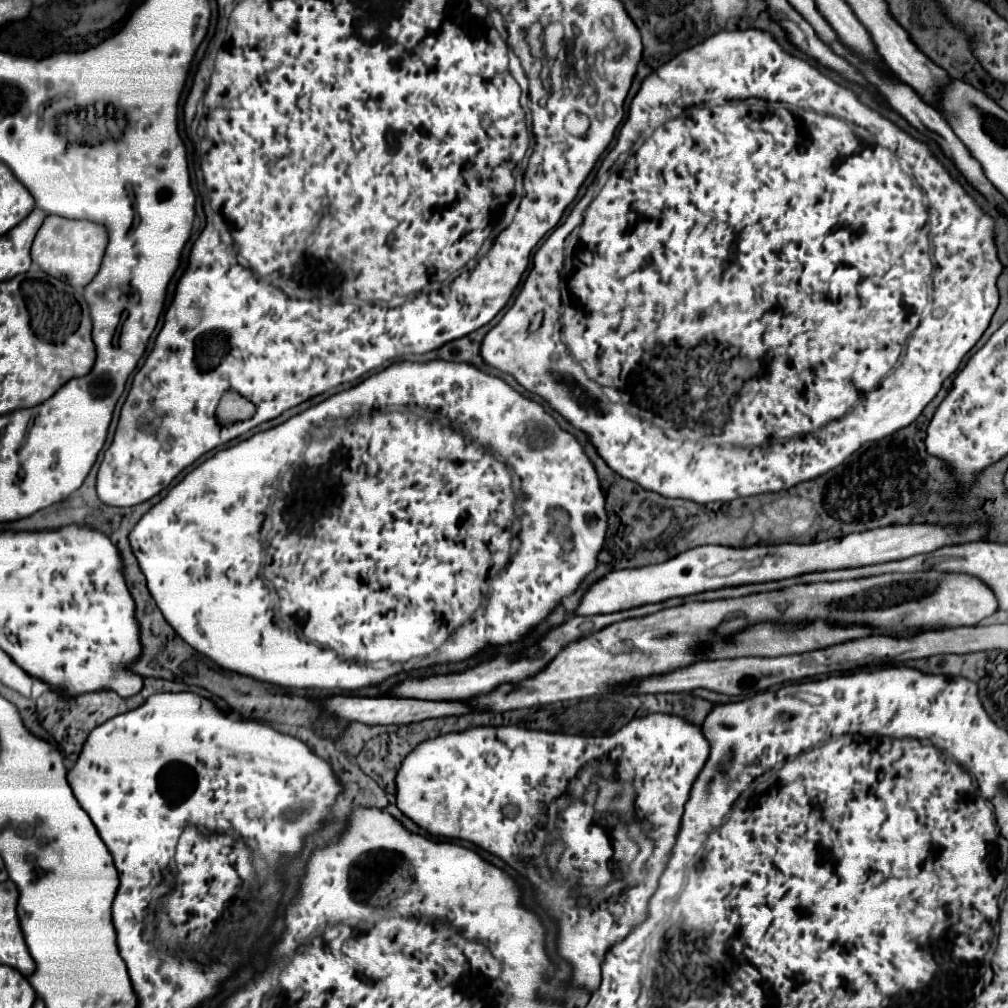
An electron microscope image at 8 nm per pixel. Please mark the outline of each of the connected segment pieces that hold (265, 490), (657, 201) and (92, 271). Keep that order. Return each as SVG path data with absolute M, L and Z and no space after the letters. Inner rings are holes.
M432 360L426 364L418 364L418 362L392 364L386 370L362 380L354 388L330 396L320 406L312 406L310 410L304 412L304 420L300 420L300 416L294 416L278 424L276 428L258 432L252 438L242 440L232 448L216 452L212 458L204 460L188 476L184 476L184 480L180 480L162 502L158 502L150 512L146 512L140 518L136 528L132 528L130 532L130 546L134 556L138 558L142 574L146 576L148 590L156 600L160 612L168 620L168 624L176 630L176 634L184 642L188 642L194 650L218 662L222 668L252 676L256 680L272 682L278 686L358 690L384 680L386 670L376 666L376 662L380 664L380 660L404 662L410 658L418 658L422 660L418 662L422 666L440 664L440 662L458 662L482 652L488 644L502 646L524 638L536 624L540 624L554 610L554 606L560 604L560 598L572 594L578 588L578 584L584 580L584 576L596 566L598 552L602 550L602 544L604 544L604 534L606 534L604 492L600 488L596 470L592 468L592 462L586 458L578 440L572 434L560 430L556 420L542 408L542 404L532 402L522 394L514 392L502 378L484 374L472 364ZM408 404L412 404L412 408L422 408L422 410L438 408L442 416L448 416L450 424L420 418L414 412L404 410L408 408ZM344 416L358 416L358 418L354 420L350 418L344 424L334 428L334 424L344 420ZM324 428L334 428L334 432L328 432L328 434L316 432ZM264 550L272 558L268 566L264 566ZM270 584L278 594L276 604L270 604Z
M734 30L734 32L720 32L720 34L714 34L714 36L710 36L710 38L708 38L708 40L706 40L706 42L702 42L702 44L698 44L698 46L694 46L694 48L690 48L690 50L684 50L684 52L682 52L682 54L680 54L680 56L678 56L678 58L676 58L676 60L672 60L672 62L668 62L668 64L664 64L664 68L658 68L658 70L656 70L656 72L652 72L652 76L648 76L648 78L646 78L646 80L644 80L644 82L642 82L642 88L640 88L640 90L638 90L638 94L636 94L636 96L634 96L634 100L632 100L632 104L630 104L630 110L628 110L628 118L626 118L626 122L624 122L624 126L622 126L622 128L620 128L620 134L618 134L618 140L616 140L616 144L614 144L614 148L612 148L612 150L610 150L610 152L608 152L608 154L606 154L606 158L608 158L608 164L614 164L614 162L616 162L616 160L618 160L618 156L620 156L620 154L622 154L622 152L626 152L626 150L630 150L630 148L632 148L632 144L634 144L634 142L636 142L636 140L638 140L638 138L642 138L642 136L648 136L648 140L646 140L646 142L644 142L644 144L642 144L642 146L640 146L640 148L638 148L638 150L636 150L636 152L634 152L634 154L632 154L632 156L628 156L628 158L624 158L624 160L618 160L618 162L616 162L616 166L612 166L612 168L610 168L610 176L608 176L608 180L606 180L606 184L604 184L604 186L602 186L602 190L600 190L600 194L598 194L598 196L596 196L596 198L594 198L594 200L592 200L592 199L593 199L593 194L592 194L592 193L586 193L586 194L585 194L585 195L584 195L584 196L583 196L583 197L582 197L582 198L581 198L581 199L580 199L580 201L578 201L578 202L577 202L577 203L576 203L576 204L575 204L575 206L574 206L574 208L573 208L573 209L572 209L572 211L571 211L571 213L570 213L570 214L569 214L569 216L568 216L568 217L567 217L567 219L566 219L566 220L565 220L565 222L564 222L564 223L563 223L563 224L561 224L561 225L560 225L560 226L558 226L558 227L557 227L557 229L556 229L556 230L554 230L554 231L553 231L553 232L552 232L552 234L551 234L551 235L550 235L550 237L549 237L549 238L548 238L548 239L547 239L547 240L546 240L546 241L545 241L545 242L544 242L544 243L543 243L543 244L542 244L542 246L541 246L541 247L540 247L540 248L539 248L539 250L538 250L538 251L537 251L537 252L536 252L536 253L535 253L535 255L534 255L534 257L533 257L533 268L532 268L532 272L530 272L530 276L528 276L528 278L526 278L526 280L525 280L525 282L524 282L524 286L522 286L522 290L520 290L520 294L518 294L518 296L516 296L516 300L514 300L514 304L512 304L512 306L510 306L510 310L508 310L508 312L506 312L506 314L504 314L504 316L502 316L502 320L500 320L500 324L496 324L496 326L494 326L494 328L492 328L492 330L490 330L490 332L488 332L488 334L486 334L486 338L484 338L484 340L482 340L482 348L480 348L480 356L482 356L482 360L484 360L484 364L488 364L488 366L490 366L490 368L496 368L496 370L500 370L500 372L504 372L504 374L510 374L510 376L512 376L512 378L514 378L514 380L516 380L516 382L518 382L518 384L520 384L520 386L522 386L522 388L524 388L524 390L528 390L528 392L532 392L532 394L538 394L538 396L540 396L540 398L544 398L544 400L546 400L546 402L548 402L548 406L550 406L550 408L552 408L552 410L556 410L556 412L558 412L558 414L560 414L560 416L562 416L562 418L564 418L564 420L566 420L566 422L568 422L568 424L570 424L570 426L572 426L572 428L576 428L576 430L580 430L580 432L584 432L584 434L586 434L586 436L588 436L588 440L590 440L590 442L592 442L592 444L594 444L594 448L596 448L596 452L598 452L598 454L600 454L600 456L602 456L602 460L604 460L604 462L606 462L606 464L608 464L608 466L610 466L610 468L612 468L612 470L614 470L614 472L616 472L616 474L620 474L620 476L624 476L624 478L626 478L626 480L632 480L632 482L636 482L636 484L640 484L640 486L642 486L642 488L646 488L646 490L652 490L652 492L658 492L658 494L662 494L662 496L666 496L666 498L688 498L688 500L694 500L694 502L698 502L698 504L708 504L708 502L714 502L714 500L724 500L724 502L730 502L730 500L736 500L736 498L742 498L742 496L754 496L754 494L760 494L760 492L776 492L776 490L786 490L786 488L792 488L792 486L796 486L796 484L800 484L800 482L804 482L804 480L812 480L812 478L816 478L816 476L822 476L822 474L826 474L826 472L828 472L828 470L832 470L832 468L836 468L836 466L840 466L840 464L842 464L842 462L844 462L844 460L846 460L846 458L848 458L848 456L850 456L850 454L852 454L852 452L856 452L856 450L858 450L858 448L860 448L860 446L862 446L862 444L864 444L864 442L874 442L874 440L882 440L882 438L884 438L884 436L890 436L890 434L892 434L892 432L896 432L896 430L900 430L900 428L906 428L906 426L908 426L908 424L912 424L912 422L914 422L914 420L916 420L916 418L918 418L918 416L920 416L920 414L922 414L922 410L924 410L924 408L926 408L926 404L928 404L928 402L930 402L930 400L932 400L932 398L934 398L934 396L936 396L936 392L938 392L938 390L940 390L940 386L942 386L942 382L944 382L944 380L946 380L946 378L948 378L948 376L950 376L950 374L952 374L952 372L956 372L956 370L958 370L958 366L960 366L960 362L962 362L962 358L964 358L964 356L966 356L966 354L968 354L968 350L970 350L970 348L972 348L972 346L974 346L974 344L976 344L976 342L978 342L978 340L980 340L980 336L982 336L982 332L984 332L984 330L986 330L986 328L988 328L988 324L990 324L990 318L992 318L992 314L994 314L994 312L996 312L996 308L998 308L998 290L996 290L996 278L998 278L998 274L1000 274L1000 260L998 260L998 256L996 256L996 246L994 246L994 238L992 238L992 230L994 230L994 220L992 220L992 218L990 218L990 216L986 216L986 214L984 214L984 212L982 212L982 210L980 210L980 208L978 208L978 204L976 204L976 202L974 202L974 200L972 200L972 198L970 198L970 196L968 196L968 194L966 194L966 192L964 192L964 190L962 190L962 186L960 186L960 184L958 184L958 182L956 182L956 180L954 180L954 178L952 178L952 176L950 176L950 174L948 174L948 172L946 172L946 168L944 168L944 166L942 166L942 164L940 164L940 162L938 162L938 160L936 160L936 158L934 158L934 156L932 156L932 154L930 154L930 150L928 150L928 146L926 146L926 144L924 144L924 142L918 142L918 140L914 140L914 138L910 138L910 134L906 134L906 132L902 132L902 130L900 130L900 128L896 128L896 126L894 126L894 124L890 124L890 122L888 122L888 120L886 120L886 118L882 118L882 116L880 116L880 114L878 114L878 112L874 112L874 110L870 110L870 108L868 108L868 106L864 106L864 104L862 104L862 102L858 102L858 98L856 98L856 94L854 94L854 92L850 92L850 90L848 90L848 88L844 88L844 86L840 86L840 84L836 84L836 82L834 82L834 80L832 80L832 78L828 78L828 76L826 76L826 74L822 74L822 72L820 72L820 70L818 70L818 68L814 68L814 66L810 66L810 64L808 64L808 62L806 62L806 60L800 60L800 58L794 58L794 56L790 56L790 54L786 54L786 52L784 52L784 50L782 50L782 48L780 48L780 46L778 46L778 44L776 44L776 40L774 40L774 38L772 38L772 36L770 36L770 34L768 34L768 32L762 32L762 30ZM749 98L753 98L753 99L758 99L758 100L756 100L756 104L752 104L752 106L750 106L750 104L746 104L746 102L745 102L745 101L746 101L746 100L748 100L748 99L749 99ZM710 100L712 100L712 101L716 101L716 100L717 100L717 101L718 101L718 104L719 104L719 103L720 103L720 104L721 104L721 105L724 105L724 106L714 106L714 108L690 108L690 107L691 107L691 106L698 106L698 105L700 105L700 104L702 104L702 102L708 102L708 101L710 101ZM864 128L868 128L868 132L872 132L872 136L874 136L874 138L876 138L876 144L884 144L884 148L880 148L880 146L876 146L876 144L874 144L874 140L872 140L872 136L870 136L870 134L868 134L868 132L866 132L866 130L864 130ZM926 304L930 304L930 312L928 312L928 314L926 314L926 316L922 316L922 310L924 310L924 306L926 306ZM538 312L542 312L542 314L544 314L544 322L542 322L542 326L540 326L540 330L538 330L538 332L528 332L528 326L530 326L530 322L532 322L532 320L534 320L534 316L536 316L536 314L538 314ZM606 388L612 388L612 390L616 390L616 392L618 392L618 396L620 396L620 398L618 398L618 402L612 402L612 400L610 400L610 396L608 396L608 392L606 392ZM716 434L718 434L718 440L720 440L720 442L724 442L724 444L716 444L716 442L712 442L712 438L714 438L714 436L716 436Z
M48 216L32 242L32 262L38 264L48 276L60 278L74 288L84 288L96 276L104 250L108 244L106 228L88 220L68 220Z

